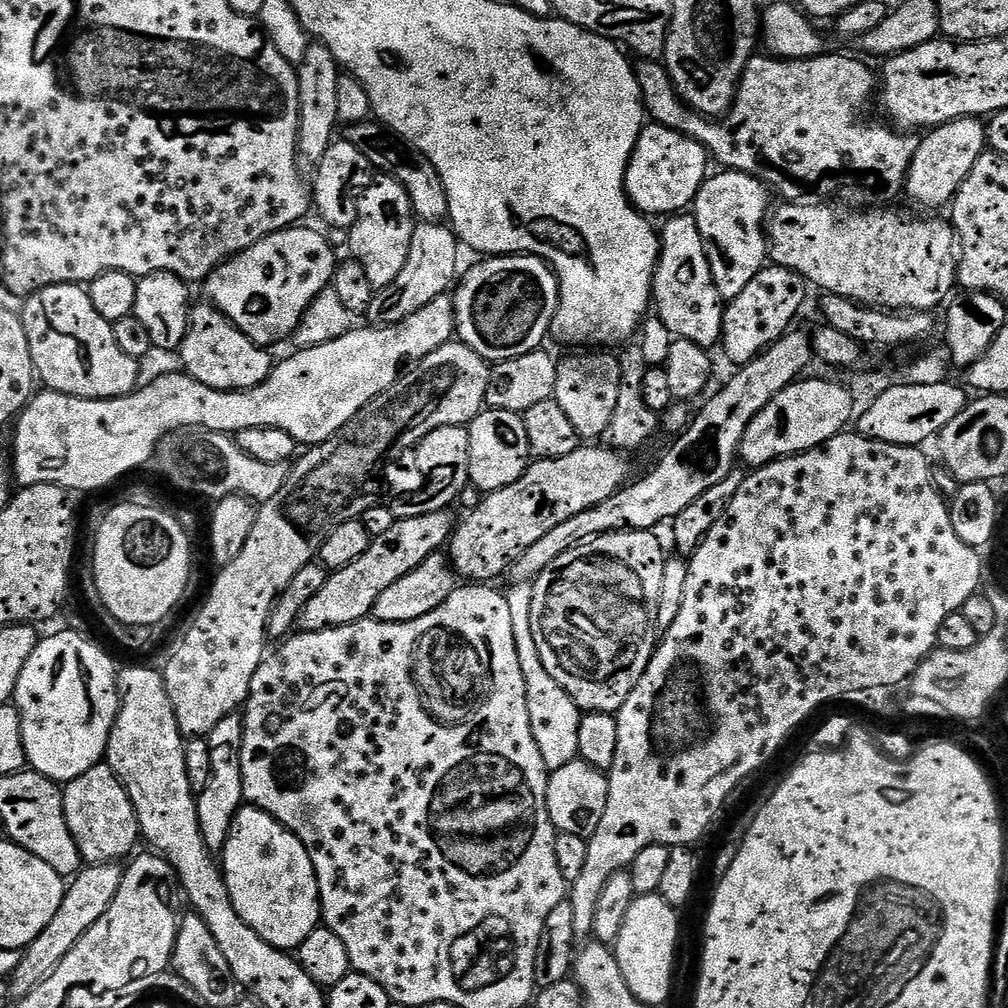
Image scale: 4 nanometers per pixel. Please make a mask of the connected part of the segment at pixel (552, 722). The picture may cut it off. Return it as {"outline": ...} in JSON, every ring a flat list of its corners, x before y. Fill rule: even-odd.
{"outline":[[516,582,511,586,513,588,507,589,506,592,508,605,510,606,510,623,514,625,514,642,518,650,518,662,522,662,522,674,526,678,526,702,530,710,530,726,534,734,534,742,538,742,538,750,542,754,542,762,545,768,549,770,561,768,579,757,578,726,580,725,582,710,572,701,570,694,566,694,566,690,562,690,562,686,558,686,558,682,554,682,554,678,550,678,550,674,546,674,546,670,540,661,538,646,534,646,534,630,530,630,532,584,528,582]]}

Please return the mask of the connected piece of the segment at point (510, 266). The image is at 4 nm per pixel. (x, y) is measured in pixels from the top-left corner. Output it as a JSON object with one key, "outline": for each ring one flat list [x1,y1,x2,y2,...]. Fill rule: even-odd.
{"outline":[[513,254,511,256,493,256,491,258,480,258,476,265,469,270,468,273,459,277,458,283,454,288,454,303,456,305,456,336,459,343,470,346,480,357,489,362,499,362,501,360,509,360,510,358,518,358,522,354,530,354,537,351,541,347,540,344,545,339,549,339,552,331,552,319,556,313,556,308,560,304,560,283,556,280,556,274,552,271,552,267,548,265,546,260,537,256,527,254]]}

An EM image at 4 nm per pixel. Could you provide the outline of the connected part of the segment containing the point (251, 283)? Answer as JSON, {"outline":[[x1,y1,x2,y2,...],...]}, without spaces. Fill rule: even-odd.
{"outline":[[305,226,283,228,254,246,231,256,203,281,207,299,246,338,261,346,273,346,293,335,314,298,329,291,338,257,332,244,320,232]]}

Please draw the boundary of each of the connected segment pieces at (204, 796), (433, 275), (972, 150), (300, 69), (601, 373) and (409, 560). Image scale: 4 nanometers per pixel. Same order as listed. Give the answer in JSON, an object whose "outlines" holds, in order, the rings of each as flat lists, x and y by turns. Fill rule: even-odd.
{"outlines":[[[233,714,222,718,214,730,207,736,210,746,210,782,196,796,196,809,200,833,208,849,214,854,223,853,224,844,230,834,230,826,236,813,245,803,244,787,242,786,242,734,244,733,243,715]],[[417,223,414,238,410,238,410,254,406,258,406,266,402,266,402,274,398,274,398,278,394,278,394,282,390,282,390,286,379,289,373,295,366,313,367,319,372,319,369,321,376,326,397,324,402,322,402,318,410,318,410,314,414,314,414,310,422,310,422,306,426,306,426,302,434,302,434,298,445,295,457,283,456,267,460,264,460,251,462,251,462,245,456,233,447,223]],[[964,116,961,120,952,120,949,124,941,124,927,133,925,140,921,139,916,146,916,153,910,162,910,170,906,181,906,196,913,200,920,208,947,209,956,199,956,192,966,182,970,170,974,170,974,162,978,162,980,155,986,150,988,133,983,119,974,116]],[[319,42,309,43,306,56,296,68,300,91,298,94,300,125,296,146,299,159,304,162,309,160,309,165,312,166,319,164,322,154,330,150,338,132,338,78,340,75,342,75,342,69,327,46]],[[600,350,574,352,557,361,554,398,558,406,570,417,574,430,585,441,596,440,607,433,610,418,614,418,614,405,618,402,621,386,621,366,617,355]],[[445,510,422,514,422,518,397,519,394,526,386,530,386,534,373,536,362,558,354,558,350,566,335,569,329,575,326,586,322,586,322,590,318,590,318,594,306,602,300,615,299,631,317,632,323,628,342,626,371,617,374,602,378,602,382,590,394,586,398,578,406,578,406,574,422,566,426,558,437,555,451,541,454,531,452,514]]]}

